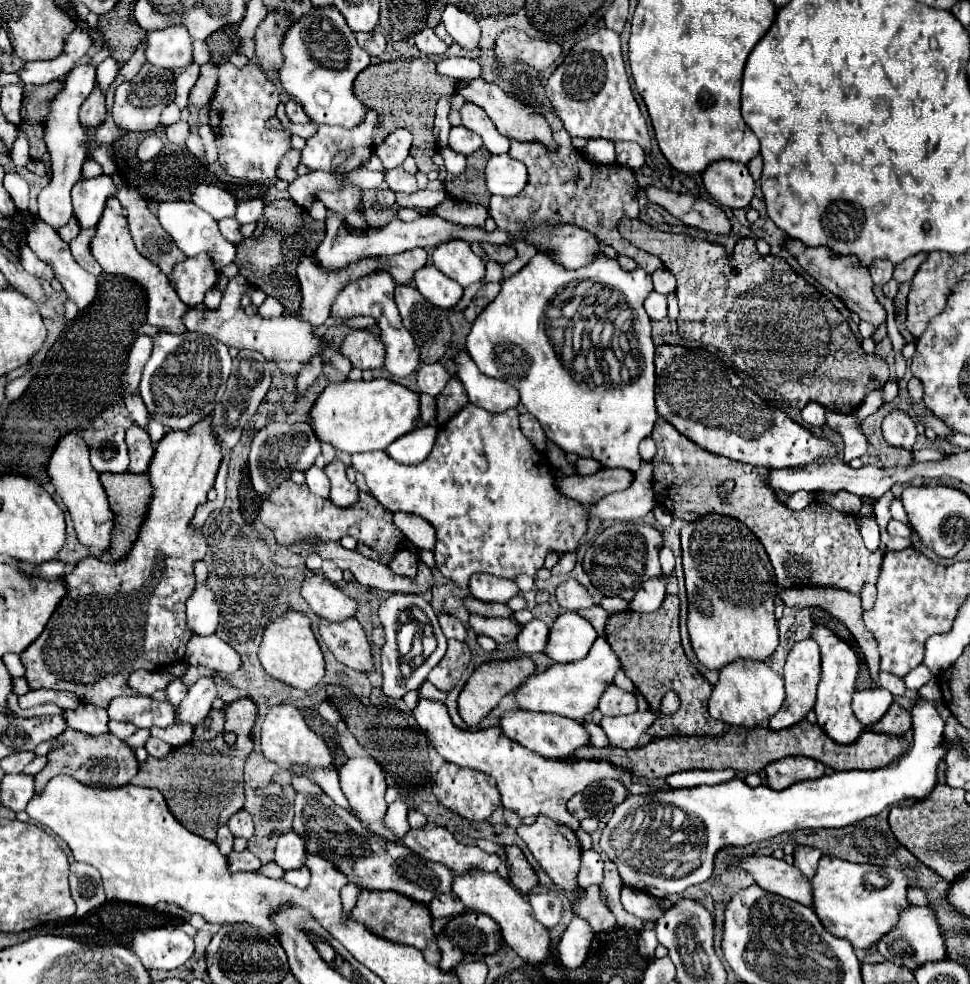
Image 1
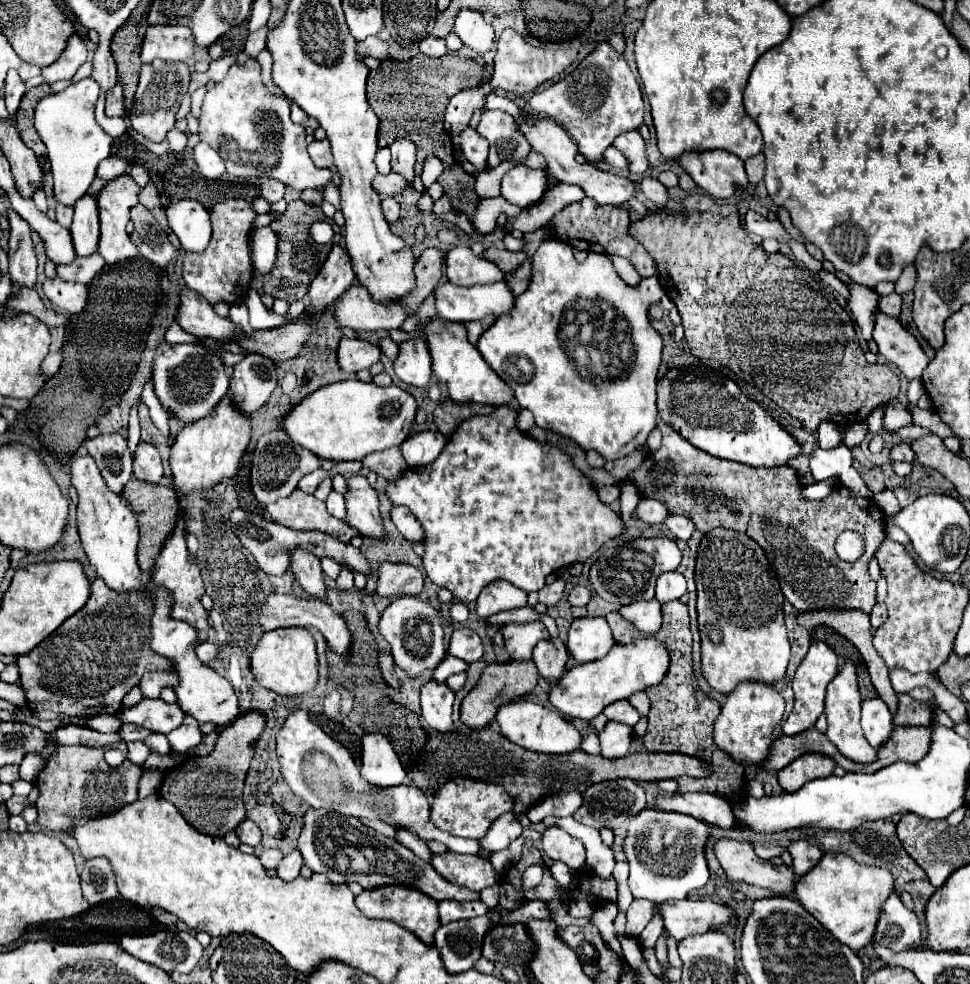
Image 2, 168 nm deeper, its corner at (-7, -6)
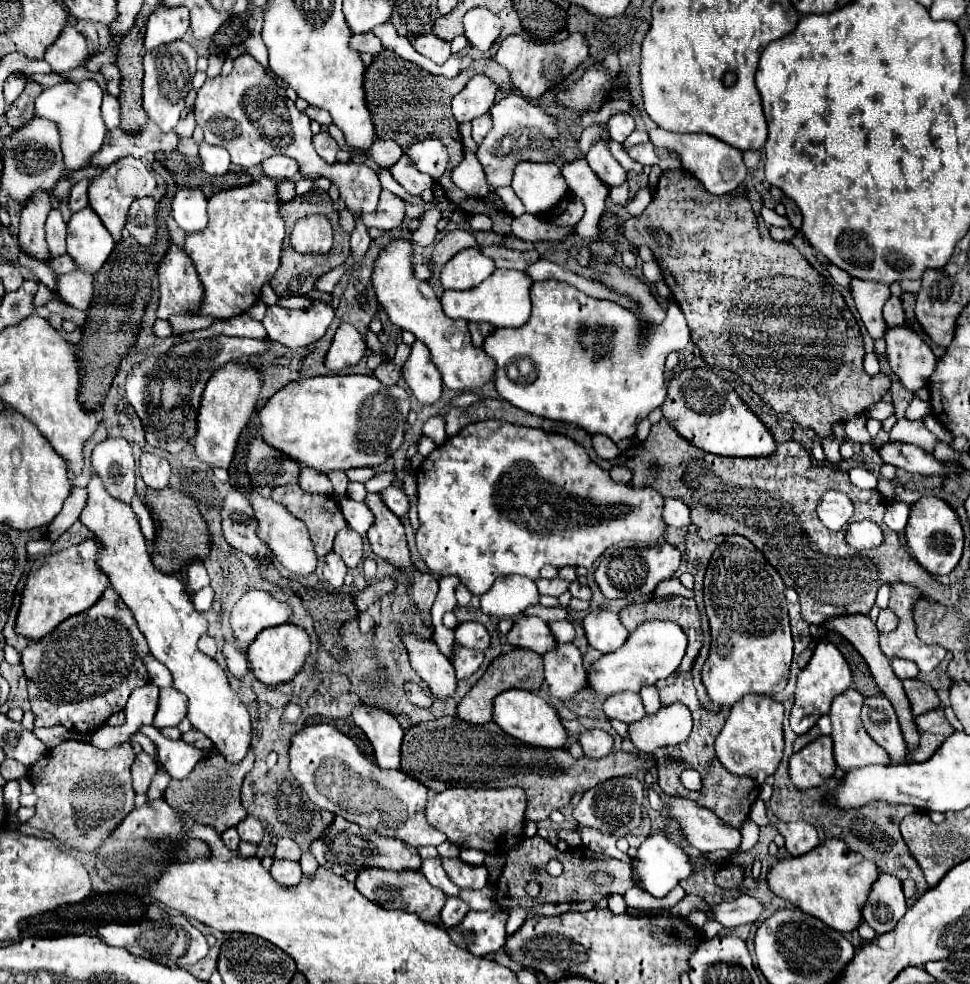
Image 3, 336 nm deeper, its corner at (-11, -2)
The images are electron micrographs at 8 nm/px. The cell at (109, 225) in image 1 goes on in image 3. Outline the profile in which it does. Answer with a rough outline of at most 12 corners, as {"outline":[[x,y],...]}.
{"outline":[[122,158],[90,180],[90,208],[120,240],[130,204],[152,196],[154,174]]}

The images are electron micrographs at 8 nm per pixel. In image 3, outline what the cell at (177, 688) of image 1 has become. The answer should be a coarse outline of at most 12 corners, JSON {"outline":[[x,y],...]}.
{"outline":[[88,484],[80,522],[186,718],[242,762],[250,714],[198,650],[208,622],[154,568],[136,514]]}

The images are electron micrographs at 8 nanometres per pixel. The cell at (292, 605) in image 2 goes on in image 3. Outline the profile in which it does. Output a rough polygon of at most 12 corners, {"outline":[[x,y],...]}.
{"outline":[[262,590],[230,612],[234,640],[246,648],[268,626],[290,620],[290,606]]}

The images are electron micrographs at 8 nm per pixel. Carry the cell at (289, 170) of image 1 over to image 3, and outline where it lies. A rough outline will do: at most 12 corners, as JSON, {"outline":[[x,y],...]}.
{"outline":[[382,190],[374,214],[364,214],[368,228],[392,230],[404,220],[400,196]]}

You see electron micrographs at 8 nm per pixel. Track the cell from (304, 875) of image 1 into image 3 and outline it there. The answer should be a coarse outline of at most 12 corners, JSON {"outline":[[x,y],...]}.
{"outline":[[310,852],[302,854],[302,874],[316,872],[318,862]]}

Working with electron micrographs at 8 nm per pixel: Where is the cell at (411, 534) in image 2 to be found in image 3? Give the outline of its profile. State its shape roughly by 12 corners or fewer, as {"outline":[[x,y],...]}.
{"outline":[[402,488],[380,490],[384,502],[396,516],[410,510]]}

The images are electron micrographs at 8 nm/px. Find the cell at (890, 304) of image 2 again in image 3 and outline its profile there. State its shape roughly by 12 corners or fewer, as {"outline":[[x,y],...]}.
{"outline":[[890,298],[884,306],[888,326],[904,324],[900,298]]}

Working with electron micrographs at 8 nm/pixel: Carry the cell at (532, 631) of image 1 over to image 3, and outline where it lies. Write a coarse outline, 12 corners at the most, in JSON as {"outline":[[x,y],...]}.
{"outline":[[572,642],[544,654],[548,694],[570,700],[588,686]]}

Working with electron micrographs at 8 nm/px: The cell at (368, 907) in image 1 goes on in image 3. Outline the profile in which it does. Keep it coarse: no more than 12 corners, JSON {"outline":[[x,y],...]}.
{"outline":[[360,870],[356,888],[388,910],[440,924],[446,894],[416,870]]}

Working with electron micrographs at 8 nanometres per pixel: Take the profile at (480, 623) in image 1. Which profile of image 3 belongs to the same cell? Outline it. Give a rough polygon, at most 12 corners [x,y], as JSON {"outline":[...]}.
{"outline":[[520,616],[506,638],[546,654],[556,646],[548,624]]}

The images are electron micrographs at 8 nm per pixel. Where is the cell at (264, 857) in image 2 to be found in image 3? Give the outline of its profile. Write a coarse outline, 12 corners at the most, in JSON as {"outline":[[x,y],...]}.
{"outline":[[280,838],[274,858],[300,860],[300,848],[292,838]]}

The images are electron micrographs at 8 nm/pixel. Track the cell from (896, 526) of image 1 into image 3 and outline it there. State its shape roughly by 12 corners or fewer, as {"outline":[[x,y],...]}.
{"outline":[[888,504],[884,524],[900,534],[906,528],[910,506]]}

